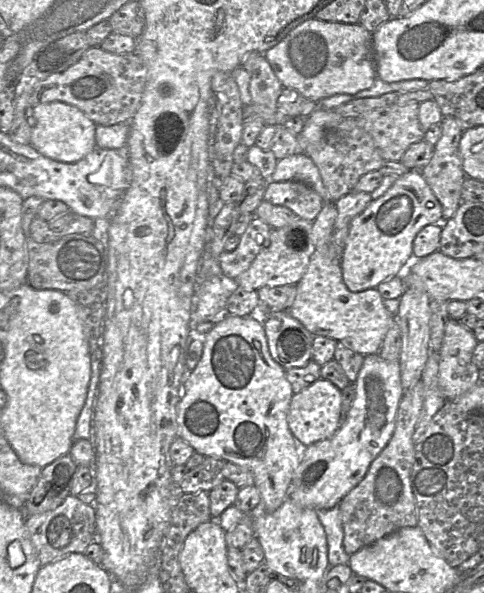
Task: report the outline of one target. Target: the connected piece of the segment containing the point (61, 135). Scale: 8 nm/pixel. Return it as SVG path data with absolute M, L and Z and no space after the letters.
M64 102L37 104L32 107L30 145L41 155L62 163L76 163L96 148L96 124L81 110Z

